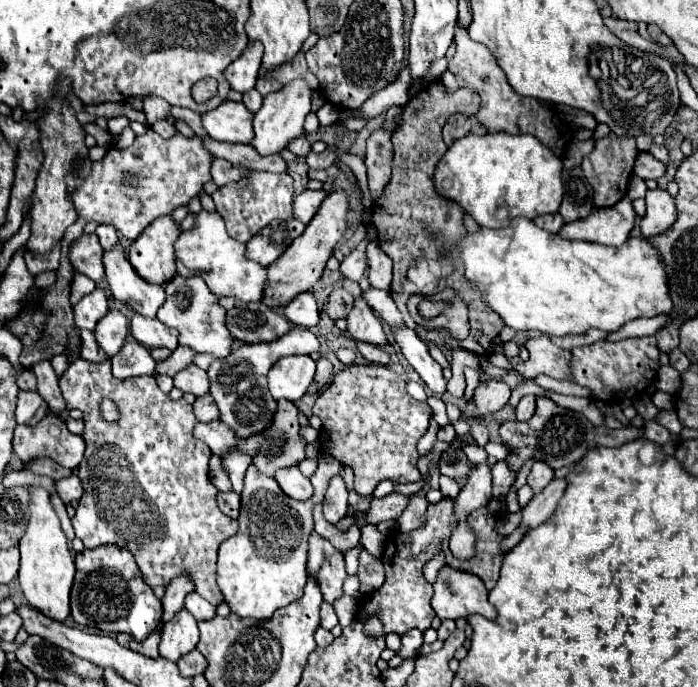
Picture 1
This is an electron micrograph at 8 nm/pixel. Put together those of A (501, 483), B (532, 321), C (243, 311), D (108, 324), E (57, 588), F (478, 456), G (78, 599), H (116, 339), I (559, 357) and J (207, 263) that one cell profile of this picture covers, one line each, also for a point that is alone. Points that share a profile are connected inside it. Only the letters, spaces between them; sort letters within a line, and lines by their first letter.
A
B
C
D H
E
F
G
I
J

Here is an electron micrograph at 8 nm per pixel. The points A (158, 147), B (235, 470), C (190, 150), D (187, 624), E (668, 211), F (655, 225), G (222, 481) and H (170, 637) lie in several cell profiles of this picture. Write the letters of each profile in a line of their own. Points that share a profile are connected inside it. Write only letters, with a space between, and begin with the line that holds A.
A C
B
D H
E F
G

